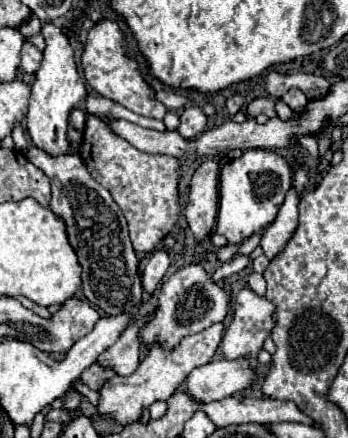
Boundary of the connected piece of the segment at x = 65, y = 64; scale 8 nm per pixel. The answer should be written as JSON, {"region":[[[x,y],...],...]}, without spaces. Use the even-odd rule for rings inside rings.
{"region":[[[43,23],[41,35],[45,37],[45,51],[43,51],[43,65],[35,75],[35,81],[31,85],[31,101],[29,101],[29,113],[27,113],[27,131],[31,135],[31,141],[47,151],[49,155],[61,155],[69,153],[69,141],[65,137],[67,133],[67,115],[73,107],[83,105],[87,97],[87,85],[85,79],[79,75],[73,49],[69,45],[69,39],[63,35],[59,27],[53,23]]]}

